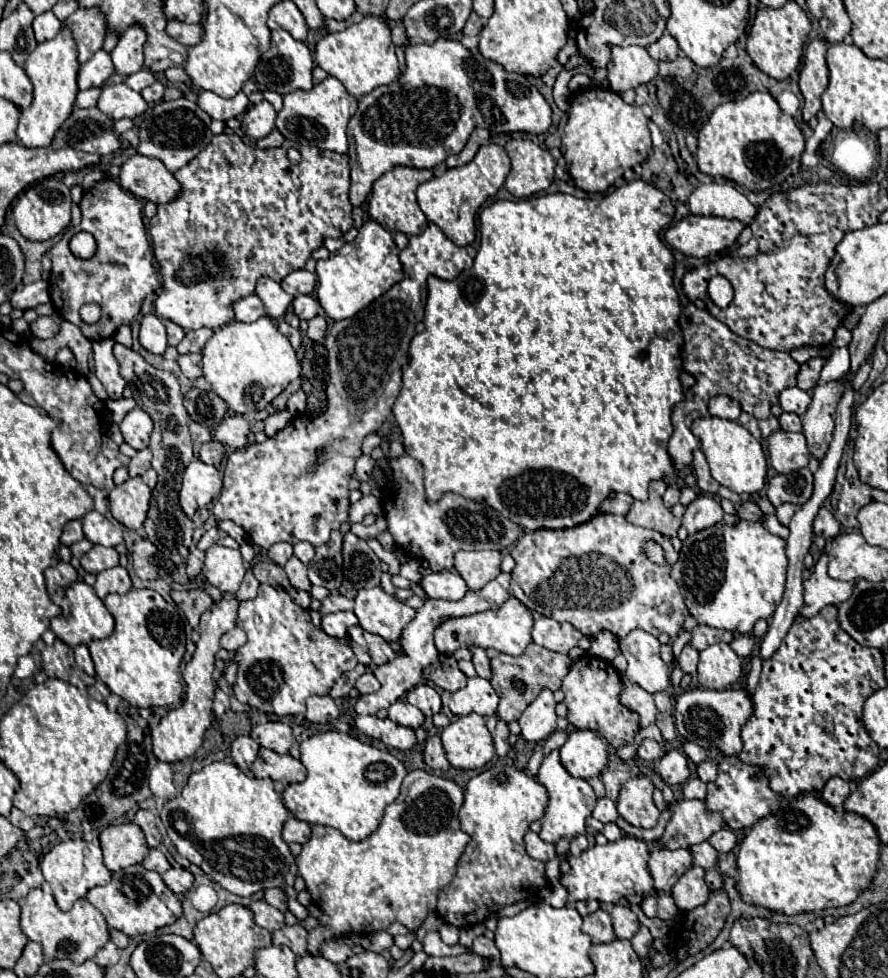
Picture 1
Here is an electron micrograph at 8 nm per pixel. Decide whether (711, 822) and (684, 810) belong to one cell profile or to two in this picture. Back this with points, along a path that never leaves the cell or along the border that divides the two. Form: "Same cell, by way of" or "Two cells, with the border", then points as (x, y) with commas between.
Same cell, by way of (700, 813)

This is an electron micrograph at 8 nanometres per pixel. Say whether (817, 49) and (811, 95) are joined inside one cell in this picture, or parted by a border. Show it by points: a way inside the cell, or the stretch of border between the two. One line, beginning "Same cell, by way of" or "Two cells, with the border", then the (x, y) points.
Same cell, by way of (809, 94)

